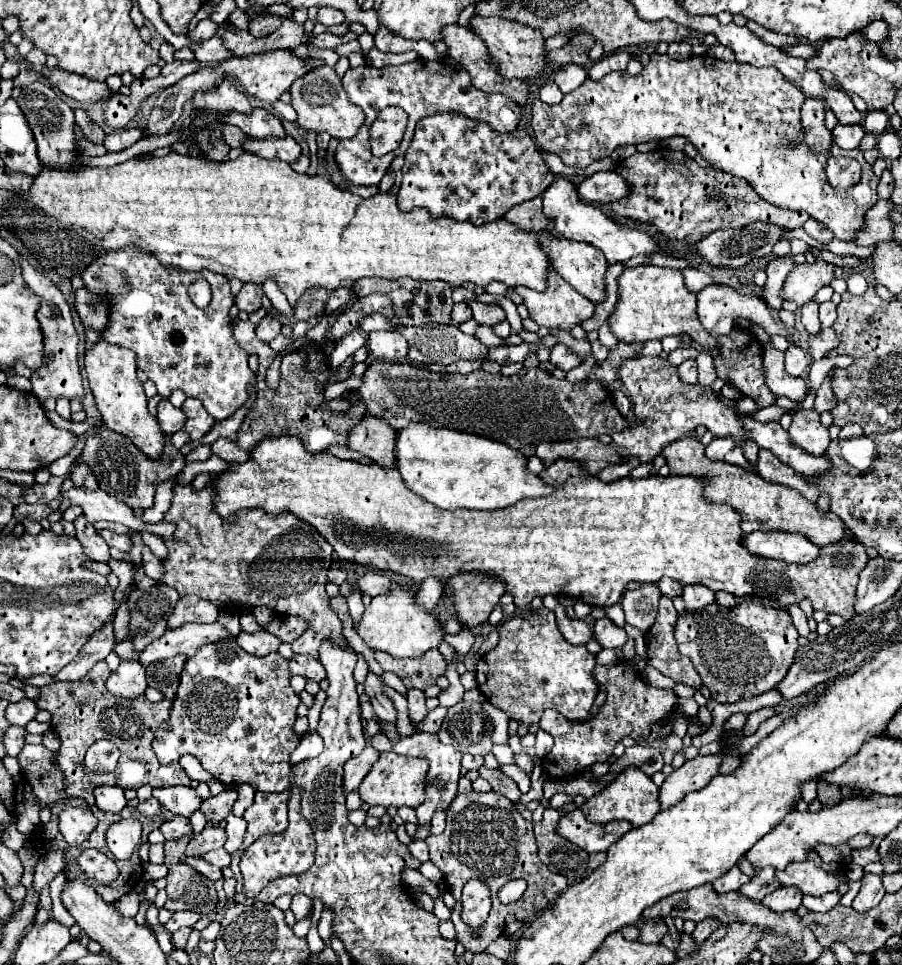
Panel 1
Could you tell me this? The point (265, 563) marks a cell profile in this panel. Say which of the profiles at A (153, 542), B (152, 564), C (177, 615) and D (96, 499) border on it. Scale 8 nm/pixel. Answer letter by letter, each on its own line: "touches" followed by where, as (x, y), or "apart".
A: touches (167, 551)
B: touches (164, 570)
C: touches (201, 598)
D: touches (173, 531)

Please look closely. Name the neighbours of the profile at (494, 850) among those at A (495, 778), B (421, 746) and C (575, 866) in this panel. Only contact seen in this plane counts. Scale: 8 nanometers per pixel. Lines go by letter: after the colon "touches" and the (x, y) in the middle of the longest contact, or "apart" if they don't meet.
A: touches (505, 796)
B: touches (451, 801)
C: touches (543, 862)

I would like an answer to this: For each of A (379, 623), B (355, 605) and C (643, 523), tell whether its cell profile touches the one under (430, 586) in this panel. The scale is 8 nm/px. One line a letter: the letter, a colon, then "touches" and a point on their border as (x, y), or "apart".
A: touches (421, 604)
B: apart
C: touches (430, 576)

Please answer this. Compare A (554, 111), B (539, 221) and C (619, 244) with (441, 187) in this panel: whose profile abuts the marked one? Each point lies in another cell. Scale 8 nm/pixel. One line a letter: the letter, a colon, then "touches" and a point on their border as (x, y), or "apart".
A: touches (536, 142)
B: touches (521, 202)
C: touches (548, 186)

